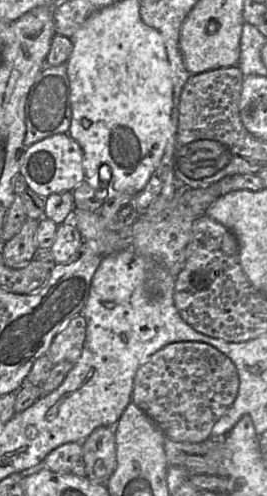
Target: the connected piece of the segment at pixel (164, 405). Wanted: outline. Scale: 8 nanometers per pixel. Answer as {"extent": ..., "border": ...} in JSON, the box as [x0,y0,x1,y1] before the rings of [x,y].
{"extent":[132,341,239,443],"border":[[[195,341],[171,343],[138,370],[132,402],[174,442],[201,443],[211,438],[218,420],[235,401],[239,377],[234,363],[216,348]]]}

